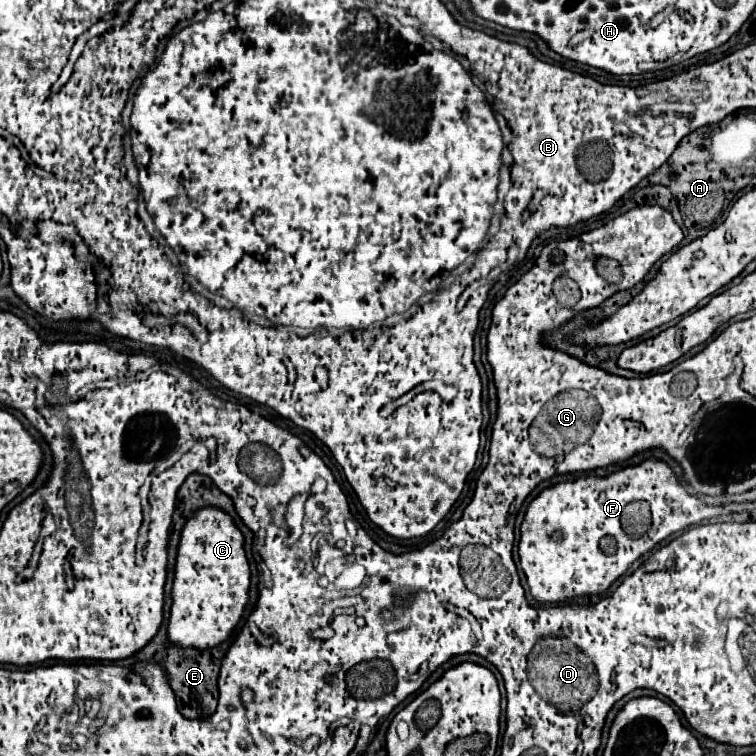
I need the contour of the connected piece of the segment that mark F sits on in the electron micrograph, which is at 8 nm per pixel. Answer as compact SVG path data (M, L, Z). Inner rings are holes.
M645 460L635 468L625 468L605 478L589 476L579 478L575 482L561 482L541 490L539 496L535 496L535 500L529 504L529 510L521 524L521 542L519 542L521 568L527 576L531 596L541 604L561 604L571 598L605 594L609 586L619 576L623 576L637 558L653 550L653 546L659 544L663 538L693 524L701 524L703 520L719 516L719 510L709 510L703 506L707 504L697 502L693 496L689 496L677 484L677 478L669 470L669 466L659 460ZM603 536L615 538L617 550L613 554L605 554L601 550L599 542Z

